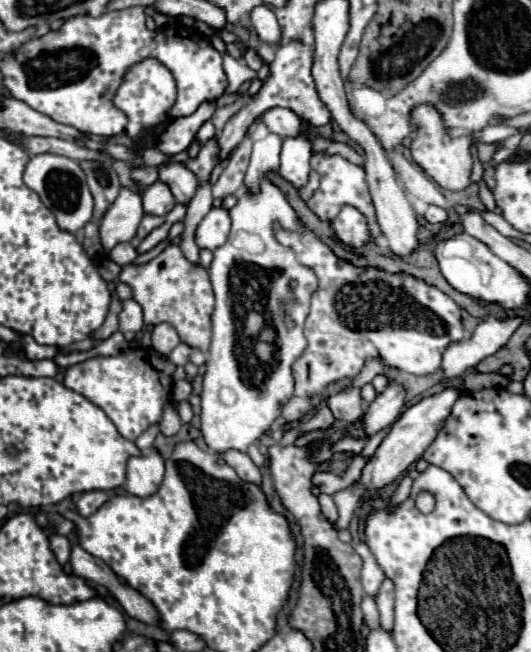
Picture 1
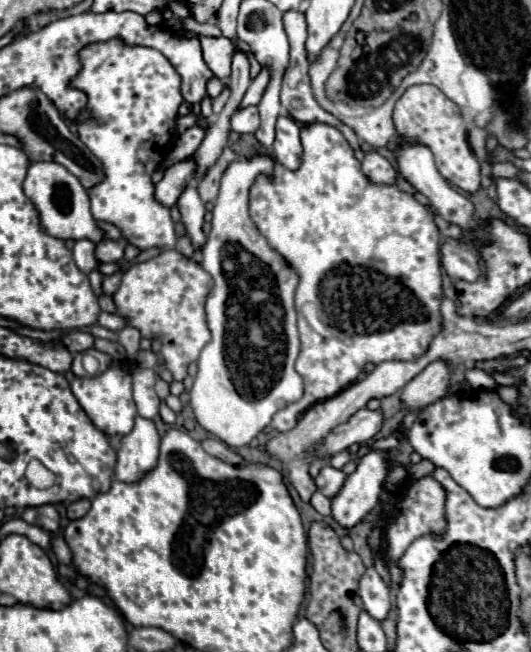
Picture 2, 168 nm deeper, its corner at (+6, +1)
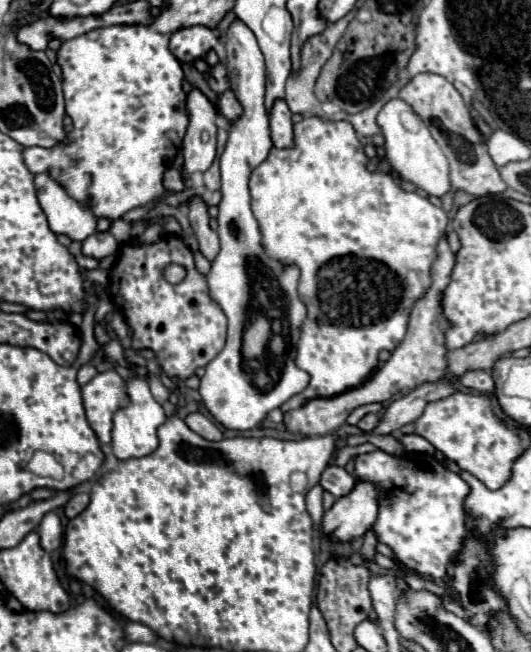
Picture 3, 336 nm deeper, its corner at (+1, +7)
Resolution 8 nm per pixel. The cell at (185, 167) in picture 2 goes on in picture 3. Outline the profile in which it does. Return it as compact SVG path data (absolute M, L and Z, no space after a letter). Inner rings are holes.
M193 88L187 94L185 110L189 116L189 126L187 134L183 140L183 178L191 176L193 172L205 172L213 160L215 160L215 144L217 144L217 110L215 106L207 100L207 96Z

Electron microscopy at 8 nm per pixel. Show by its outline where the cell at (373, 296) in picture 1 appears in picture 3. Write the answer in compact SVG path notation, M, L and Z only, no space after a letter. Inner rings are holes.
M311 116L311 118L303 118L301 122L297 122L293 126L293 146L291 148L273 148L267 156L267 160L257 166L249 178L249 190L251 190L251 210L259 222L259 230L261 230L261 244L263 244L263 250L267 252L269 258L273 260L279 260L281 264L295 264L299 270L301 270L301 276L299 276L299 298L301 302L307 306L307 318L303 320L301 324L301 336L299 336L299 342L297 342L297 356L295 356L295 364L305 370L311 380L309 380L309 386L291 396L281 408L283 412L287 410L295 410L299 408L301 404L305 404L305 400L311 400L311 398L329 398L329 396L335 396L335 394L341 394L341 392L347 392L351 388L357 388L361 386L373 372L375 368L379 366L379 352L381 350L389 350L393 352L405 338L405 332L407 332L407 322L409 322L409 310L413 308L413 300L409 298L409 294L405 294L405 278L411 270L415 270L415 274L419 276L421 280L421 292L429 288L431 280L429 280L429 268L433 264L433 256L435 256L435 248L437 248L437 240L445 234L445 228L449 224L449 216L447 212L443 212L439 206L431 204L427 198L423 198L421 194L417 192L405 192L399 188L397 180L393 174L389 172L371 172L367 168L367 156L363 152L363 146L353 130L353 126L349 122L333 122L333 120L323 120L323 118L317 118L317 116Z

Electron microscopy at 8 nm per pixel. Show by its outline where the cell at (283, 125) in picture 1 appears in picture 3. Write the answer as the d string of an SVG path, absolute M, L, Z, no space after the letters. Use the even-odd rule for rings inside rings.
M225 90L217 96L217 112L229 120L237 120L237 112L241 112L241 104L237 104L237 98L231 90Z

